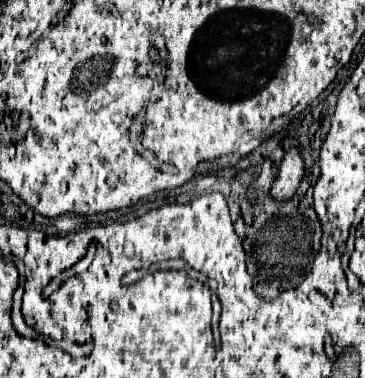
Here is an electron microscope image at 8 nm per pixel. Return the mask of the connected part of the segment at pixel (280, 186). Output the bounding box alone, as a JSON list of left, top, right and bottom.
[272,148,304,202]

